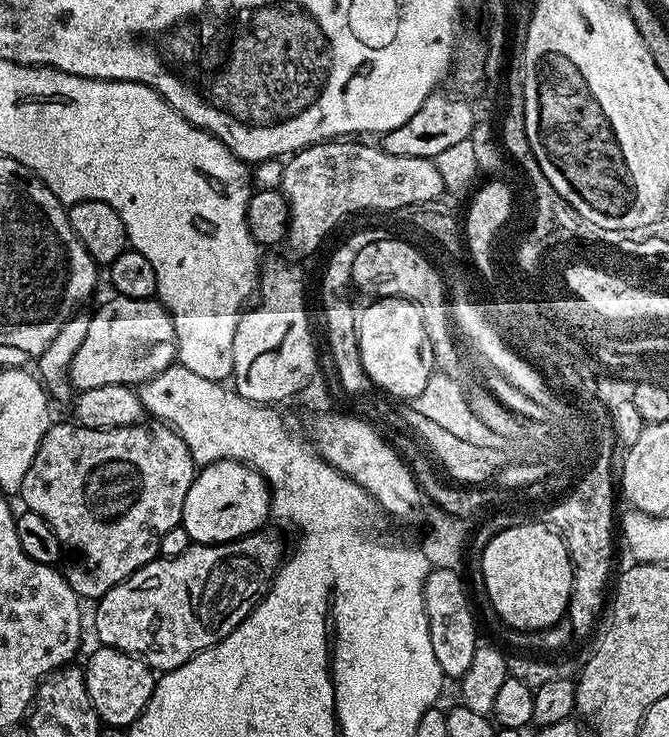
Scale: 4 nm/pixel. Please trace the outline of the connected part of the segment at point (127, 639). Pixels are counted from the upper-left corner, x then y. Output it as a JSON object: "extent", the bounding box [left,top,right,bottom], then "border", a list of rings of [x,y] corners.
{"extent":[96,530,286,674],"border":[[[261,530],[252,533],[251,536],[243,536],[237,540],[231,540],[225,544],[198,544],[193,542],[182,554],[177,556],[166,556],[152,560],[146,566],[142,566],[130,578],[118,582],[106,595],[99,597],[96,604],[96,636],[100,639],[99,643],[105,648],[117,648],[123,652],[128,652],[131,656],[138,656],[145,660],[148,667],[157,673],[163,674],[182,666],[190,658],[194,658],[199,652],[206,651],[207,648],[213,647],[220,640],[226,638],[235,628],[255,610],[260,599],[264,597],[268,588],[272,584],[272,579],[276,577],[276,571],[286,559],[284,544],[276,536],[267,536],[267,531]]]}

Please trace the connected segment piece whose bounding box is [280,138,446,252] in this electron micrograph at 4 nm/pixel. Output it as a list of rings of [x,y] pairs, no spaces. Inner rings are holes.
[[[356,138],[326,140],[287,157],[280,188],[288,200],[286,244],[294,251],[314,251],[351,212],[405,210],[412,204],[439,201],[445,195],[434,159],[401,158],[386,154],[383,147],[371,148],[360,142]]]

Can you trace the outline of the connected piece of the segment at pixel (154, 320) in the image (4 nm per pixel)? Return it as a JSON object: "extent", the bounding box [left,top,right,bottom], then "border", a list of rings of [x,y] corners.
{"extent":[68,295,177,389],"border":[[[113,295],[96,313],[91,313],[90,330],[68,367],[73,389],[126,384],[139,386],[177,363],[174,322],[159,299],[135,300]]]}

